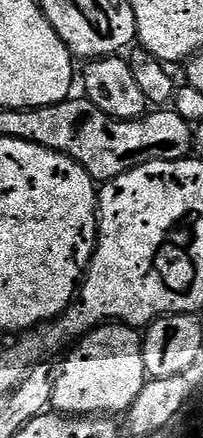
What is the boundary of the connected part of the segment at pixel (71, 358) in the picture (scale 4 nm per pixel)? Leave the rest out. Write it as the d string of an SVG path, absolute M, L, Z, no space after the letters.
M105 323L93 327L72 349L56 372L51 410L69 417L120 417L128 412L134 401L138 401L138 393L142 393L146 382L141 332L127 323Z

